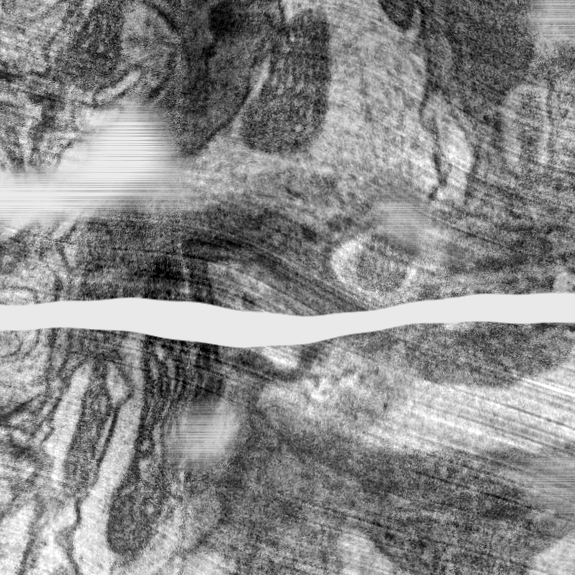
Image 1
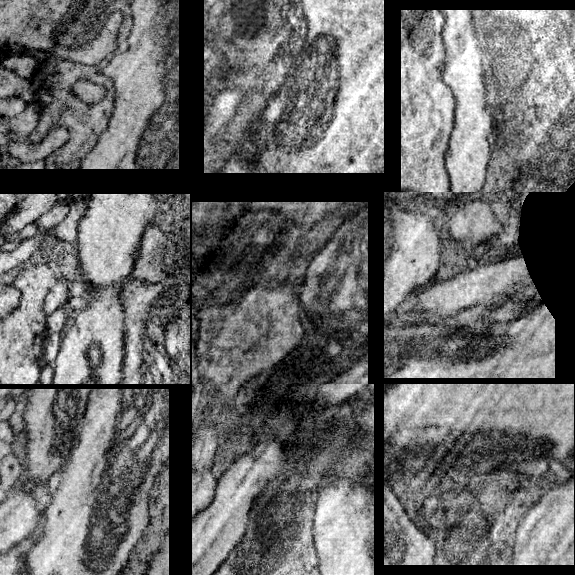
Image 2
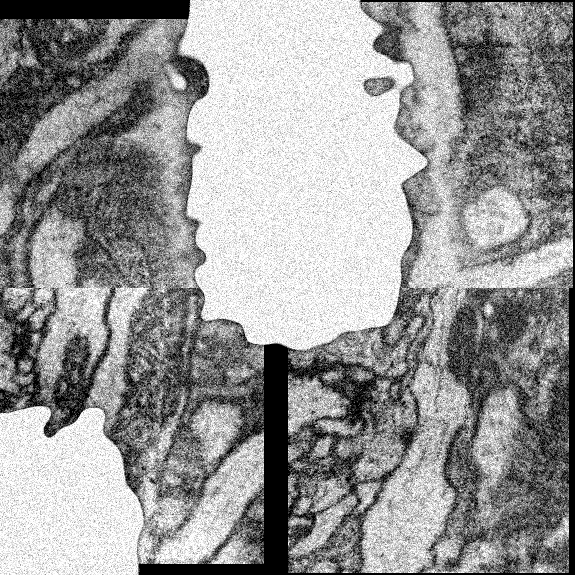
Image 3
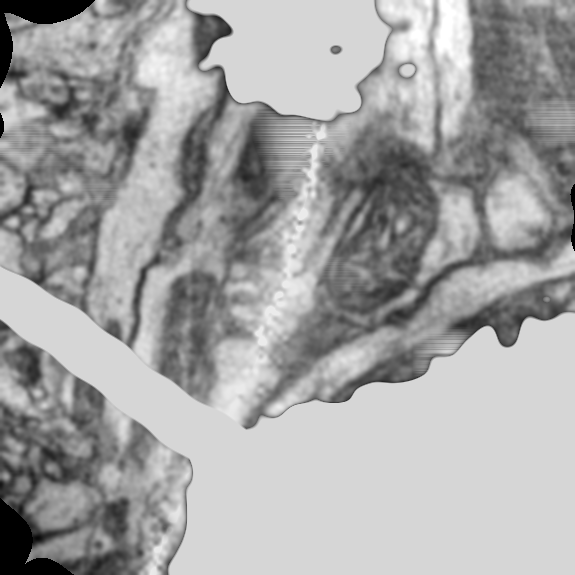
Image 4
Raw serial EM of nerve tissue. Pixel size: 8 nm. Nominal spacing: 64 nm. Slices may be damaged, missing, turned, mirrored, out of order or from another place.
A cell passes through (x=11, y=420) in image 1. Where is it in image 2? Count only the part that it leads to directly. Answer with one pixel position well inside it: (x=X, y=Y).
(x=3, y=432)

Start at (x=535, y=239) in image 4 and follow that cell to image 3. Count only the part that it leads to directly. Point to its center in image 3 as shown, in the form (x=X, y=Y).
(x=496, y=219)

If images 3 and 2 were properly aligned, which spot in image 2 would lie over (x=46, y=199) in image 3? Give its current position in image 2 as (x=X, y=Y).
(x=331, y=440)

